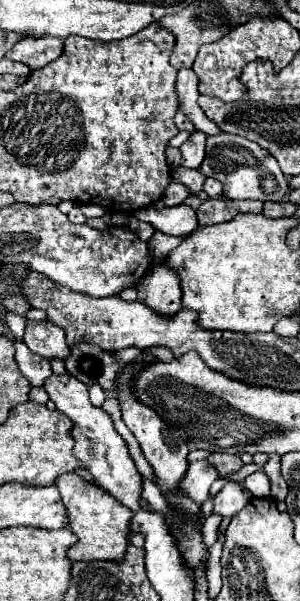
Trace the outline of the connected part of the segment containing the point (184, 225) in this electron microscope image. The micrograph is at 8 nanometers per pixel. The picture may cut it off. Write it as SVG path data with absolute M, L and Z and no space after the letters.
M187 204L163 208L163 210L157 210L155 206L145 206L133 212L133 216L139 218L141 222L151 224L157 232L171 236L185 236L197 228L197 214Z

